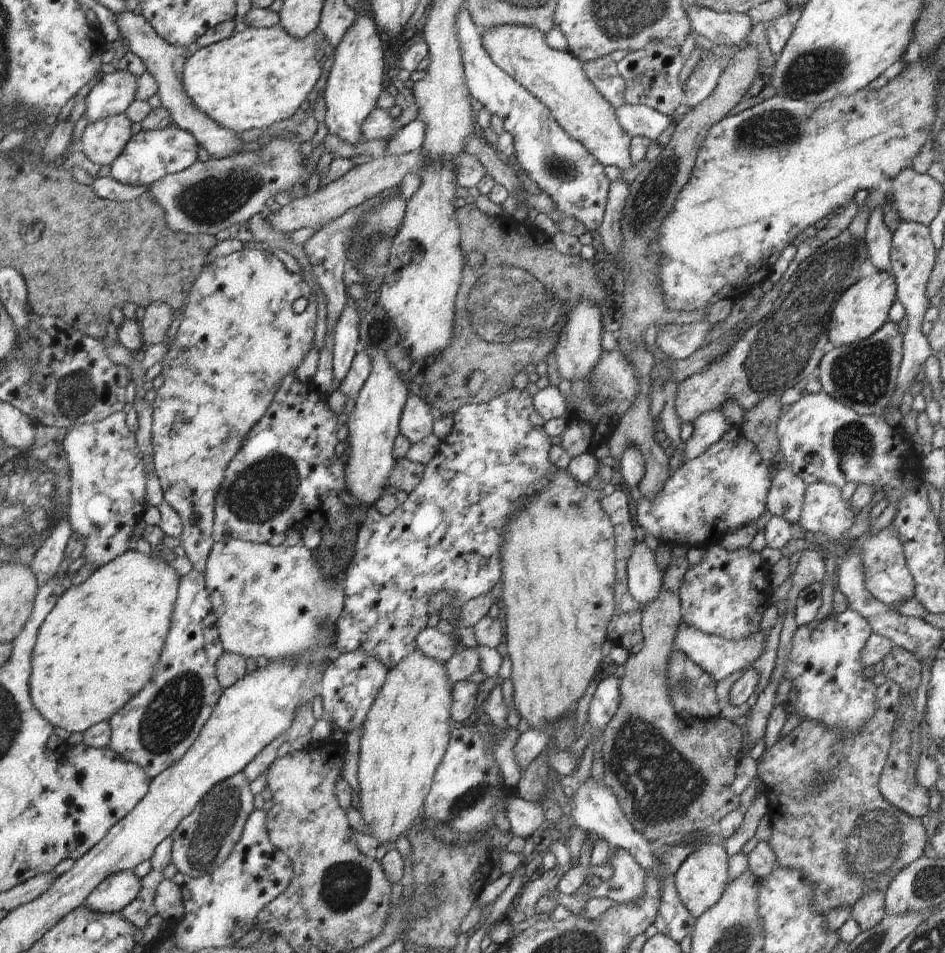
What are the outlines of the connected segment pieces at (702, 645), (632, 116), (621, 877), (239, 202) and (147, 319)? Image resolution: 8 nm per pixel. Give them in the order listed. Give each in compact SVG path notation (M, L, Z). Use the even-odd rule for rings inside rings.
M684 620L680 622L678 630L676 630L676 646L682 651L694 664L703 668L704 672L708 672L714 680L721 681L733 672L742 672L746 668L752 667L755 660L760 658L760 654L766 648L766 634L764 632L756 632L748 638L740 638L740 640L726 640L718 636L710 635L694 626L688 626Z
M626 103L615 110L622 130L630 137L644 136L656 139L672 122L672 118L646 105Z
M617 849L611 860L614 869L609 881L602 881L597 887L578 894L572 894L576 900L588 900L594 897L608 897L618 904L636 904L644 896L646 890L646 875L642 867L626 852Z
M278 137L276 140L270 140L260 150L242 150L240 154L233 157L218 160L211 158L206 162L198 161L190 168L152 182L148 188L148 194L164 210L166 224L174 232L187 235L216 235L226 228L235 230L238 224L247 223L252 216L261 214L264 205L271 202L276 194L289 191L290 188L304 182L304 176L308 174L306 174L306 166L300 155L300 145L301 142L282 140Z
M154 301L145 307L139 319L144 348L164 342L173 322L173 310L165 302Z

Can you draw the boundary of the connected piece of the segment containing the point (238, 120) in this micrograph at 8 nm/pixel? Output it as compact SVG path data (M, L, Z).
M280 24L270 28L248 28L234 33L230 38L200 48L186 59L183 62L182 84L196 108L218 126L238 134L252 128L266 130L296 114L300 104L308 98L308 94L322 76L323 63L331 58L332 53L332 44L324 38L319 28L312 30L304 38L290 36Z

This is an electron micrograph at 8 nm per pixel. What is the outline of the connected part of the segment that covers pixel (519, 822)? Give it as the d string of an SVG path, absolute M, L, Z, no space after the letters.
M515 792L505 801L504 805L506 818L510 823L510 831L515 836L525 839L531 837L545 821L545 805L524 800L524 798L518 797Z

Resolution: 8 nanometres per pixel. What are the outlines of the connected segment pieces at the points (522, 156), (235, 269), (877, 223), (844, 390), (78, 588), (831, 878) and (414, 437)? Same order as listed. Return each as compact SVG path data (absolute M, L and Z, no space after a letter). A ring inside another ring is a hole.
M465 6L456 16L456 28L470 95L488 112L503 120L505 130L514 140L514 167L526 174L528 181L536 186L538 192L546 194L563 216L580 220L587 231L598 230L611 186L604 174L605 166L560 128L544 104L494 64L490 54L484 50L482 30L474 24Z
M240 249L226 256L218 256L216 260L203 266L200 276L196 277L194 286L191 286L190 292L182 306L182 320L179 323L175 338L170 344L170 350L164 359L160 361L162 366L162 386L156 394L153 403L153 421L151 426L152 431L152 452L153 452L153 467L158 476L158 482L162 487L164 500L178 513L183 524L183 531L180 535L182 548L185 550L185 556L192 564L192 570L204 574L206 561L210 554L214 543L213 539L213 522L214 522L214 504L218 487L222 482L224 471L228 468L229 461L234 458L236 452L242 448L248 432L252 426L264 416L264 412L268 410L268 406L272 404L284 376L292 374L302 364L304 357L312 350L314 346L314 328L316 328L316 306L317 296L314 296L312 288L308 286L302 274L290 272L284 265L282 260L279 260L271 253L270 250L249 250ZM298 298L305 298L308 304L302 313L295 313L292 304Z
M880 206L870 212L868 216L867 229L865 232L865 241L871 263L880 272L890 272L890 260L892 252L892 234L893 232L884 222L884 212Z
M890 319L863 341L826 351L815 373L823 391L859 415L882 415L894 396L896 377L903 358L903 337L897 323Z
M130 550L118 556L97 568L82 584L70 585L69 589L62 593L58 599L56 606L52 608L50 614L44 619L40 626L33 650L31 660L31 673L29 678L29 690L34 708L47 720L52 727L60 726L68 732L84 732L95 724L108 722L116 712L124 708L133 696L136 696L154 676L154 668L160 660L164 643L171 625L172 613L178 596L178 587L180 582L180 574L174 569L170 562L164 562L161 558L154 559L150 554Z
M887 680L876 688L875 695L876 712L856 734L852 734L852 732L840 732L840 728L832 728L832 726L829 727L814 720L803 720L783 739L779 739L772 748L769 748L768 752L763 752L757 760L758 778L765 785L763 793L767 796L766 816L769 817L772 828L772 834L767 842L776 855L776 867L800 870L812 882L812 892L814 892L812 894L814 896L812 904L816 908L816 914L824 915L835 908L852 908L862 896L866 896L866 894L870 894L874 890L884 893L886 888L888 888L888 884L892 884L892 880L900 874L900 870L904 870L906 866L910 866L912 862L924 855L925 846L928 843L928 835L926 835L925 826L921 820L912 818L909 814L902 812L902 810L890 804L880 794L879 778L886 764L891 746L891 734L900 705L900 686L896 682Z
M409 394L405 402L399 432L402 433L411 444L418 444L433 433L433 418L430 413L431 405L418 394Z

